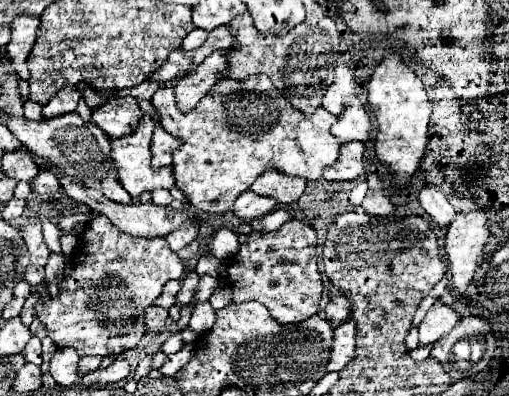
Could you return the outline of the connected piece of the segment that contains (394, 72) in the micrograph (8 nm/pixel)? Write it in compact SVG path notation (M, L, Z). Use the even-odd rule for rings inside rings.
M388 52L374 74L368 80L368 102L370 110L378 122L376 134L376 156L380 162L388 164L394 174L394 184L404 186L410 176L416 172L420 158L428 140L428 120L432 114L430 100L426 96L422 80L404 64L402 56L396 52Z

